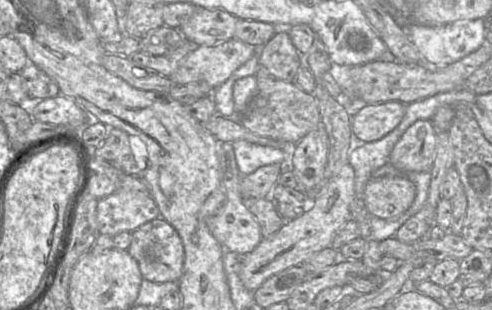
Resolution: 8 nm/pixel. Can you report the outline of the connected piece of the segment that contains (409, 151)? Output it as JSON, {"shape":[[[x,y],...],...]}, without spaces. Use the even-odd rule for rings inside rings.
{"shape":[[[431,120],[412,124],[393,147],[389,163],[401,171],[430,172],[436,153],[437,130]]]}

